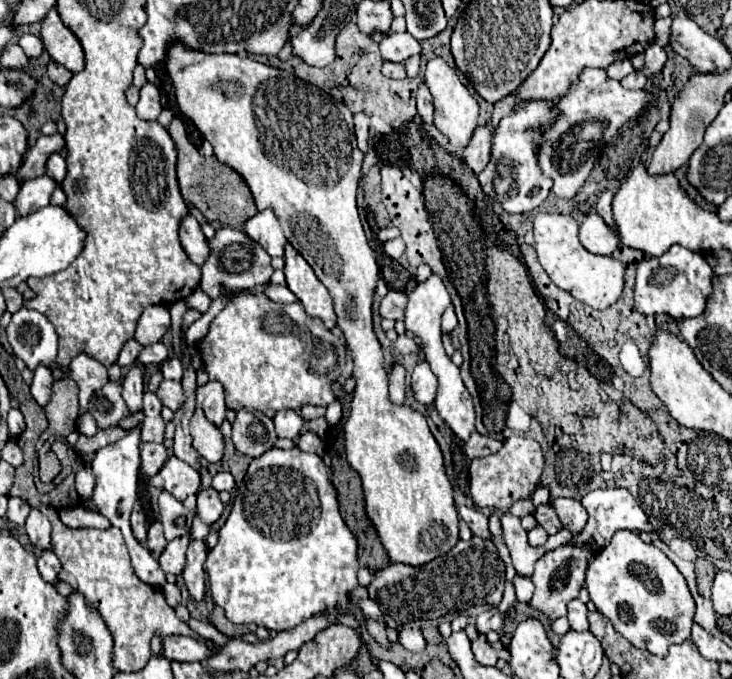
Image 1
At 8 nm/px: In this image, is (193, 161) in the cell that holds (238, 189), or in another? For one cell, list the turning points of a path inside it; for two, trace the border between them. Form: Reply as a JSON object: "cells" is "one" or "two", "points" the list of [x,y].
{"cells":"one","points":[[215,177]]}

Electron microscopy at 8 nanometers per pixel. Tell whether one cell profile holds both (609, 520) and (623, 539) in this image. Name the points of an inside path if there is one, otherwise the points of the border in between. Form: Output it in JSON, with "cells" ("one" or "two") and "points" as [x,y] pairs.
{"cells":"two","points":[[597,551],[604,548],[606,544],[609,544],[612,536],[619,529],[638,533]]}

